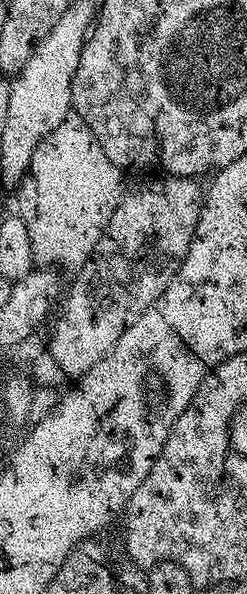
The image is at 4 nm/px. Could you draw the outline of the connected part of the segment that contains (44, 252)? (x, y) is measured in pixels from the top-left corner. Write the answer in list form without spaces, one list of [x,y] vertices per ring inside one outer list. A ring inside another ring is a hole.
[[[69,116],[62,120],[62,124],[38,144],[33,159],[30,160],[29,170],[18,186],[18,217],[24,221],[26,230],[30,232],[34,263],[44,268],[68,269],[69,272],[83,266],[94,252],[98,240],[108,226],[110,216],[125,193],[126,187],[120,178],[123,178],[122,171],[112,163],[110,156],[106,156],[102,144],[98,144],[94,132],[86,128],[82,119]]]

